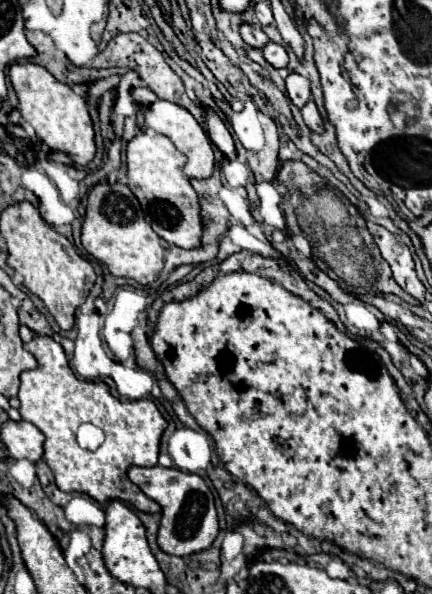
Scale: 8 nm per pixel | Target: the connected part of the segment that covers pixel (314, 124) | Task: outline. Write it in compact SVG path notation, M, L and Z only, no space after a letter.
M310 100L310 102L302 108L302 116L304 116L306 126L308 126L312 132L318 132L318 134L324 132L324 120L322 120L322 116L320 116L314 100Z

